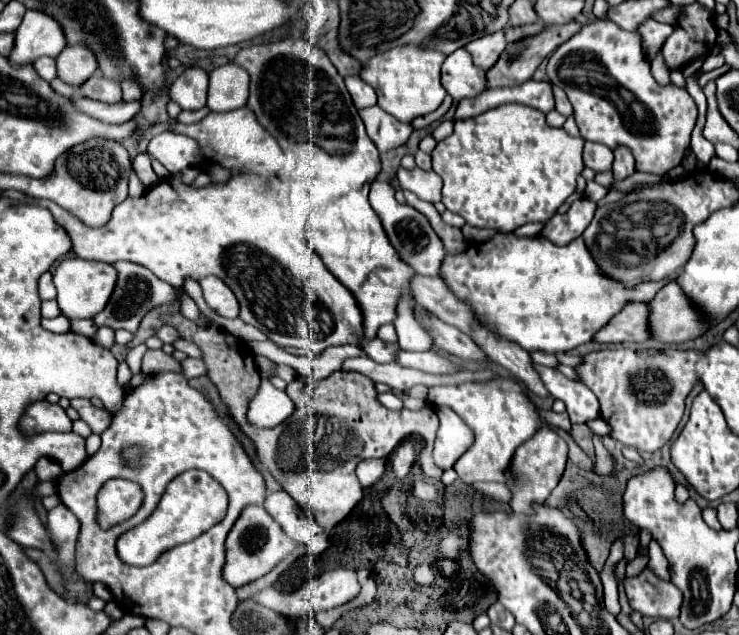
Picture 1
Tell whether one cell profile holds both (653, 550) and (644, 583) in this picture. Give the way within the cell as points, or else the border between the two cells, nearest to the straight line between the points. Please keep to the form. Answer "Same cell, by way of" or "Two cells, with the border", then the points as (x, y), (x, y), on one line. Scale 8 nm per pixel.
Two cells, with the border (647, 568), (651, 570), (651, 572), (655, 576), (657, 576), (657, 578), (661, 578), (667, 582), (671, 582)

